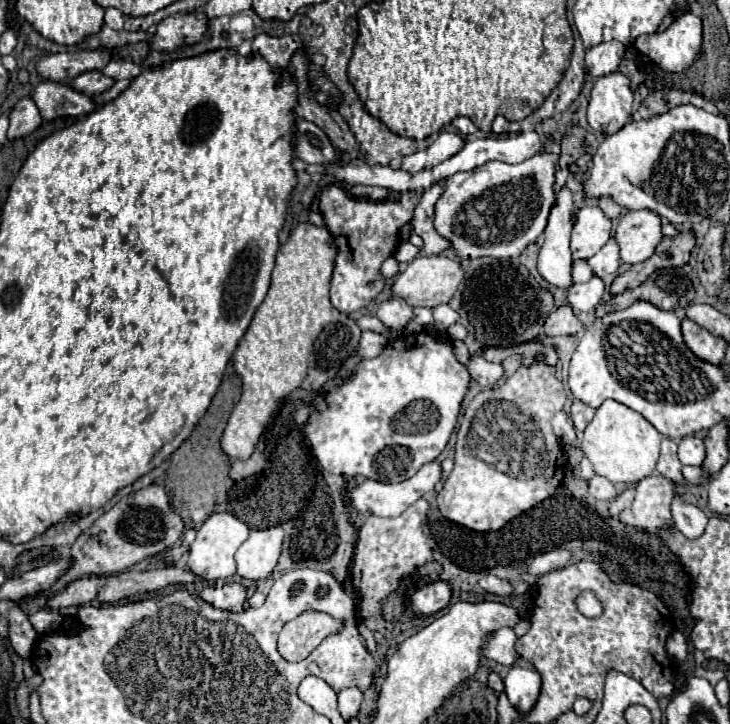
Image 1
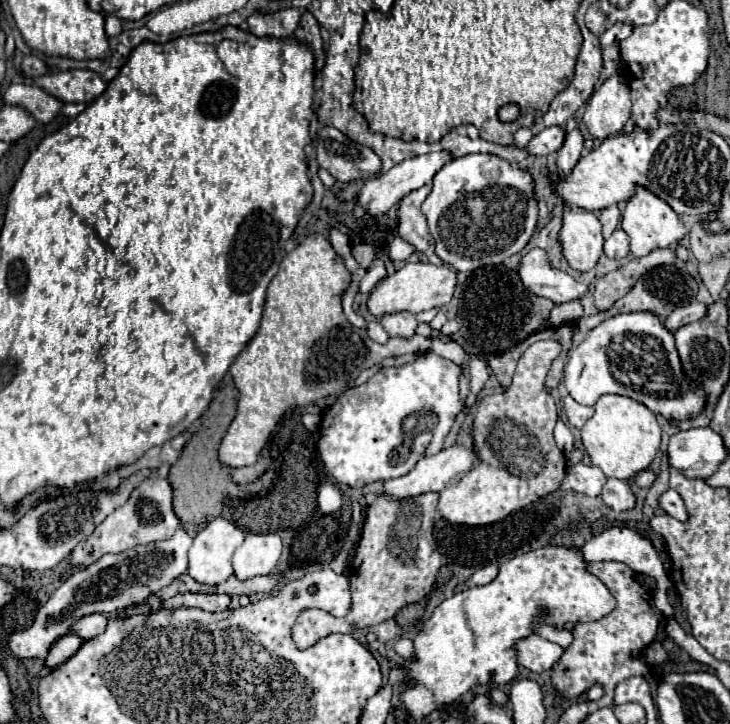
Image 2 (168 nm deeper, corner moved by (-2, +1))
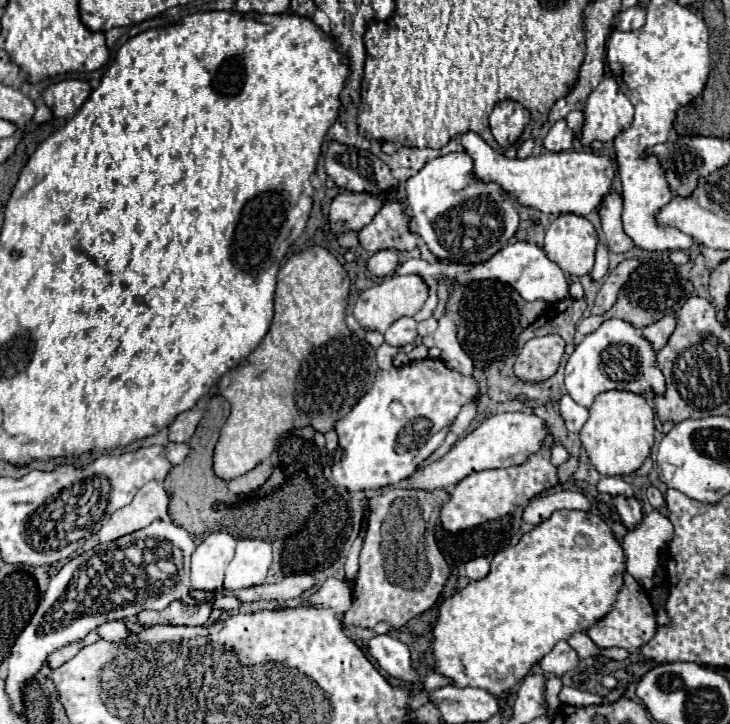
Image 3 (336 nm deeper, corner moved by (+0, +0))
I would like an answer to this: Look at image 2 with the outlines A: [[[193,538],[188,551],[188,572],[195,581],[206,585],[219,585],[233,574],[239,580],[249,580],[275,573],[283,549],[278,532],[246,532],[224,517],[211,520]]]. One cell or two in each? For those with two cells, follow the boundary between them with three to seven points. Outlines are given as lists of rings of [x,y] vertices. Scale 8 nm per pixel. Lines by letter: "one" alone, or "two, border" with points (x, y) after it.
A: two, border (246, 532), (242, 543), (232, 554), (231, 566), (234, 573)

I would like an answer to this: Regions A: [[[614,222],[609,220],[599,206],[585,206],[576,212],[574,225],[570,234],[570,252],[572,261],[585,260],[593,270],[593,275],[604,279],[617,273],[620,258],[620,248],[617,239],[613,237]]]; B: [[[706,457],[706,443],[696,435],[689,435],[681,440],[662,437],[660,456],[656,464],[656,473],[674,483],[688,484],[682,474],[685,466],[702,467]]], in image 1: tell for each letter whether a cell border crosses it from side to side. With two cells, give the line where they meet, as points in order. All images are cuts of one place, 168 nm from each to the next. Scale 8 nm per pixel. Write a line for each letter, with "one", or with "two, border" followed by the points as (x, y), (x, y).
A: two, border (612, 235), (599, 249), (586, 261)
B: two, border (678, 441), (676, 453), (684, 466)

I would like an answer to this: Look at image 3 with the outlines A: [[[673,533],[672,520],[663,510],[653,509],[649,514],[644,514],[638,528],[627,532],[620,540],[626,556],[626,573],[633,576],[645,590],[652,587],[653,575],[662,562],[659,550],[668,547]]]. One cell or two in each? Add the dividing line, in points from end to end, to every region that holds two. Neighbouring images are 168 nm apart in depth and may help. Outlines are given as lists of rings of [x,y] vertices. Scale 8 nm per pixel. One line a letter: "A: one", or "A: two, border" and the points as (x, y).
A: one

